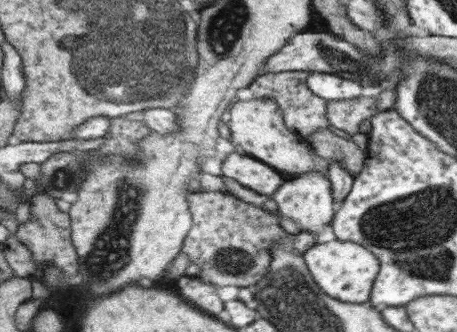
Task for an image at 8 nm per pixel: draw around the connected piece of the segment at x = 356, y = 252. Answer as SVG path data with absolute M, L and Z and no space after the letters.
M336 239L315 243L303 252L303 258L316 286L330 298L348 304L360 304L370 300L370 287L378 272L378 260L371 251L362 248L359 243L340 242Z

